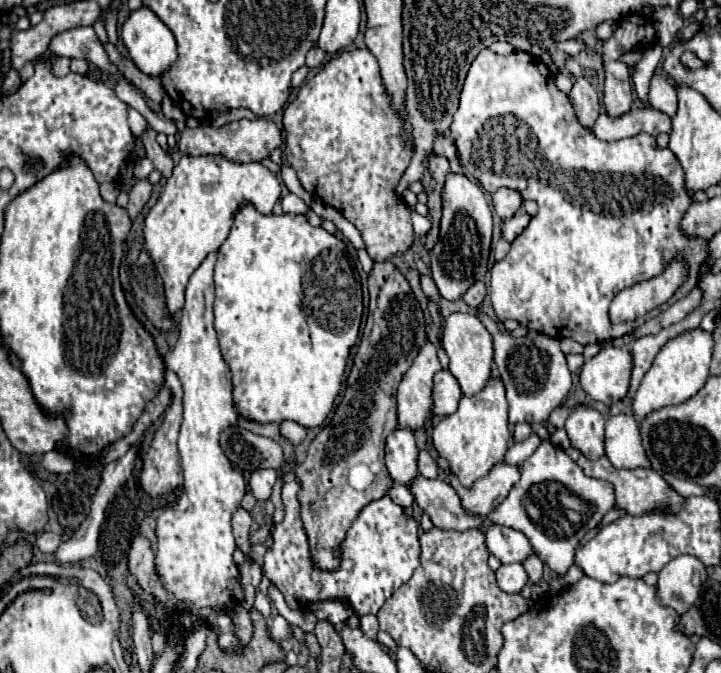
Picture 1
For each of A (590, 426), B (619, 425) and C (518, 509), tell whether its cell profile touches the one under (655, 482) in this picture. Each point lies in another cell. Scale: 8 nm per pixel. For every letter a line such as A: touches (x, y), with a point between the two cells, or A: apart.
A: touches (592, 458)
B: touches (624, 467)
C: touches (599, 478)

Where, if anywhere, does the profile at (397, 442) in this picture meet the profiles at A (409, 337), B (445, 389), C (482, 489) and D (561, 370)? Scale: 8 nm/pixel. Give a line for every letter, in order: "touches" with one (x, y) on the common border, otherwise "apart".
A: touches (384, 454)
B: apart
C: apart
D: apart

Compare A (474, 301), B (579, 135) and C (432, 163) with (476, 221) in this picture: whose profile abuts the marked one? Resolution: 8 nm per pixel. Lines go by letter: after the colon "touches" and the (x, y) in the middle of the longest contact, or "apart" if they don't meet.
A: touches (470, 286)
B: touches (475, 180)
C: touches (445, 177)

